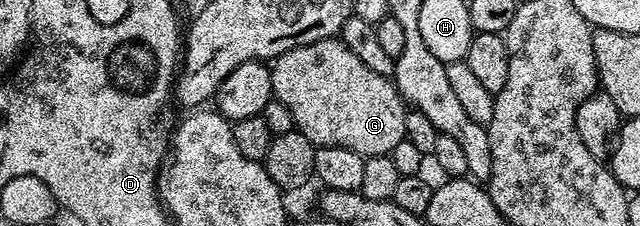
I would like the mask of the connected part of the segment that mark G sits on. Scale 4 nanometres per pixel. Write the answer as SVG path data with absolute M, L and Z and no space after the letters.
M338 38L316 41L286 50L270 64L272 95L290 110L296 123L295 131L301 132L319 147L346 146L364 157L386 156L405 143L405 101L396 90L395 83L382 74L374 74Z

